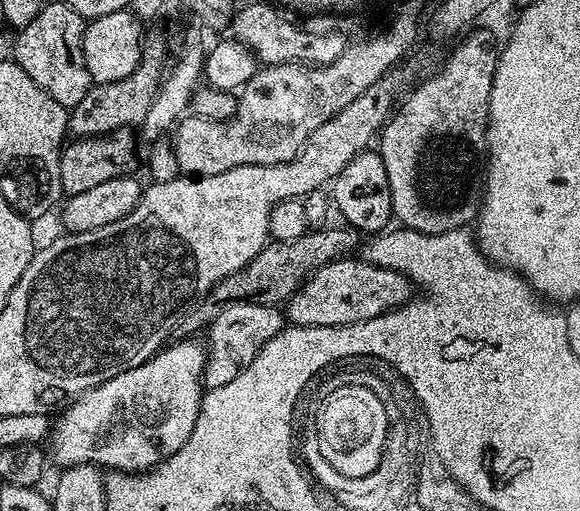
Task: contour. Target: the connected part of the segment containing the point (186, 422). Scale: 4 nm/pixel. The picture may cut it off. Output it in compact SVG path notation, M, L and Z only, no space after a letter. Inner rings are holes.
M171 342L169 345L163 346L162 350L159 351L157 355L154 355L146 363L142 363L136 369L128 369L124 373L120 373L116 377L112 377L108 381L104 381L100 385L96 385L95 387L93 387L91 391L86 391L83 393L83 395L77 396L77 398L75 398L73 402L71 402L74 404L72 404L71 407L68 408L67 411L64 412L63 415L60 416L58 420L56 418L53 420L53 423L50 429L50 434L48 436L48 444L50 443L50 451L51 451L51 452L49 451L49 454L52 456L52 459L53 459L52 454L54 454L55 461L58 463L62 463L61 465L73 465L76 463L93 463L97 465L99 468L109 469L111 472L114 472L114 473L141 473L143 471L150 470L150 468L152 467L157 467L159 463L164 463L166 462L167 459L171 459L172 456L176 452L178 452L179 449L181 449L184 444L186 444L186 442L188 441L188 437L192 433L192 429L194 428L194 426L196 425L196 421L198 420L198 411L199 409L201 409L202 404L204 402L204 390L202 391L202 366L205 368L208 363L208 355L207 355L207 352L204 350L203 344L201 347L201 345L198 343L174 343L174 344L173 343L174 342Z

